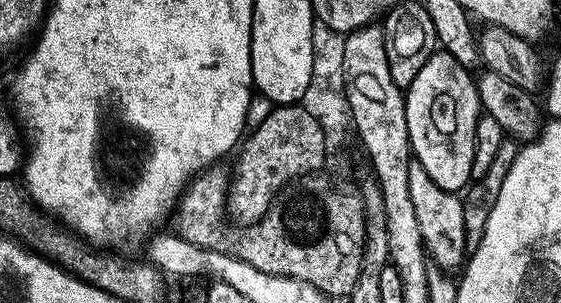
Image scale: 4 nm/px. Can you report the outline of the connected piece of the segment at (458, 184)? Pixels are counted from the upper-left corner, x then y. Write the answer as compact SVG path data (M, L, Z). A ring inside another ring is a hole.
M438 49L416 73L416 81L412 81L410 87L405 88L406 120L408 121L408 137L410 138L410 150L413 158L436 181L436 185L445 191L461 192L472 179L472 157L474 156L474 134L480 118L480 104L478 101L478 89L473 74L456 57L452 57L447 51Z

